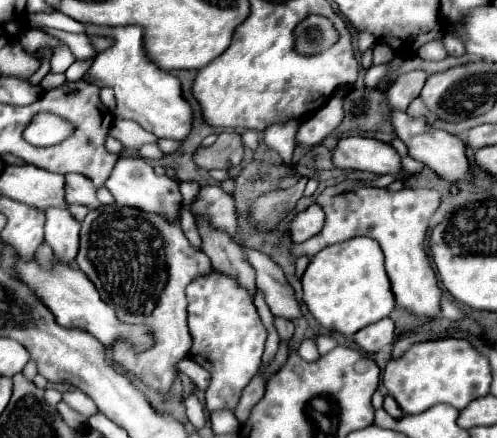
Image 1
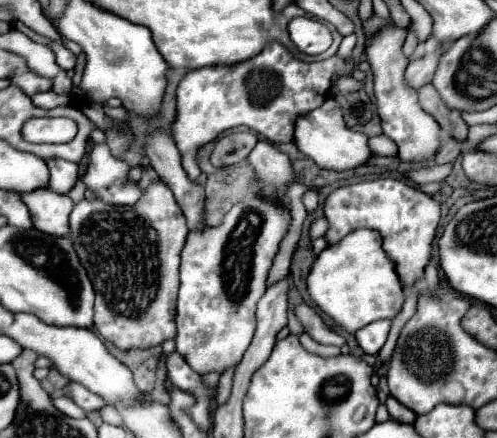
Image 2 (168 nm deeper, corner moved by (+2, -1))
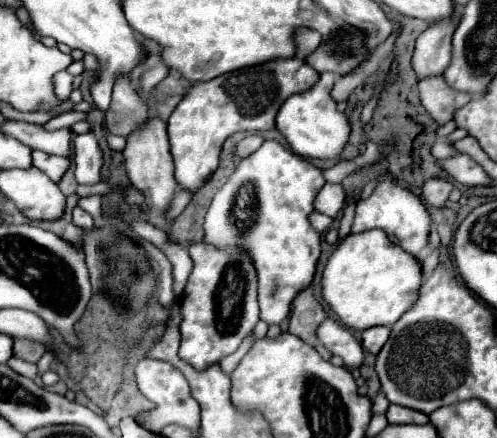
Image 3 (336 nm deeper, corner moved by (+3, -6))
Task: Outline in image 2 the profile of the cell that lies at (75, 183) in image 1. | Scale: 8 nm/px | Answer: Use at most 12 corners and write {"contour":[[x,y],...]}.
{"contour":[[49,159],[51,187],[67,195],[79,181],[79,167]]}

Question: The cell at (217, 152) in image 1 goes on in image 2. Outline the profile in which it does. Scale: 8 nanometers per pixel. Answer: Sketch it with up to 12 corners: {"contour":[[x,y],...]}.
{"contour":[[251,131],[215,139],[213,167],[243,163],[257,141]]}

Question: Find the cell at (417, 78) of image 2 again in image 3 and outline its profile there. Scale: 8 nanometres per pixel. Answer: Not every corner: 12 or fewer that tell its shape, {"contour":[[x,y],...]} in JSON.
{"contour":[[436,20],[418,36],[412,68],[420,80],[442,74],[452,60],[450,20]]}

